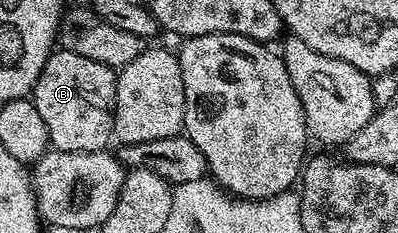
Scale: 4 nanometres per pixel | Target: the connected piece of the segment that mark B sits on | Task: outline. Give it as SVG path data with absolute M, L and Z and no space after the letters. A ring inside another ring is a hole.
M59 49L52 52L50 59L45 63L41 75L37 79L33 90L33 100L45 119L45 127L49 131L51 149L60 149L69 152L97 152L106 150L112 144L115 132L115 78L116 70L109 68L105 63L97 63L97 59L85 59L85 55L73 55L73 51Z

